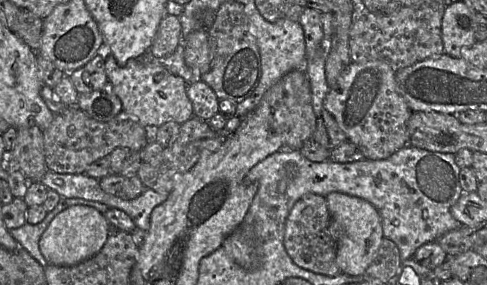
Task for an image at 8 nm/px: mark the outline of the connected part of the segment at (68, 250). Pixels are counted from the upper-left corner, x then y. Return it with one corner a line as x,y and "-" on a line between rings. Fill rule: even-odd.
73,205
57,214
50,222
39,240
39,249
45,260
56,266
75,266
95,254
104,244
112,229
104,217
95,208

